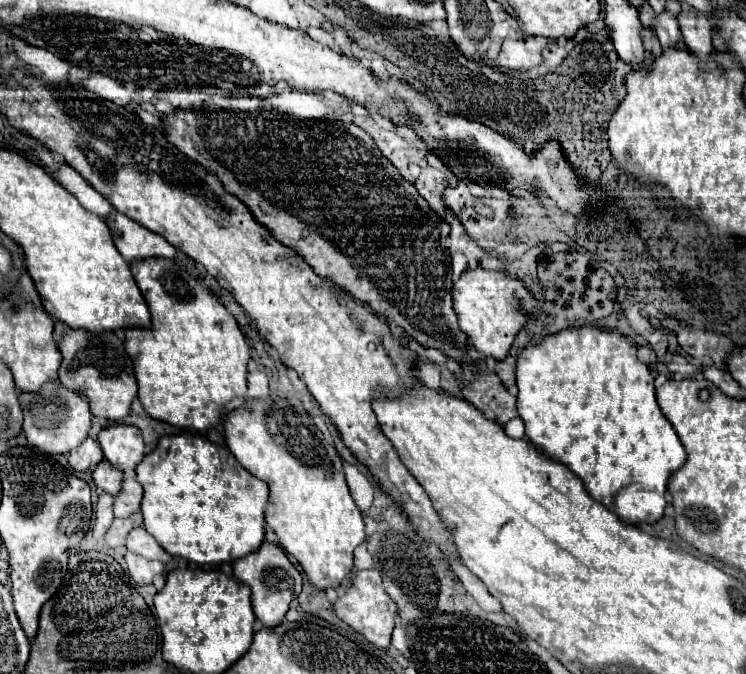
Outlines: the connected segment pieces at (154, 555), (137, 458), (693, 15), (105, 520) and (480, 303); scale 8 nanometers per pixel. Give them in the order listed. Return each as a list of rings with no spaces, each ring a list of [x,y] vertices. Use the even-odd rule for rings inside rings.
[[[138,526],[138,528],[134,528],[134,530],[128,534],[128,544],[126,544],[126,546],[128,546],[128,550],[132,550],[132,552],[148,558],[148,560],[160,560],[160,562],[164,562],[164,564],[172,560],[172,556],[156,542],[154,536],[150,536],[150,534],[144,530],[144,526]]]
[[[112,424],[98,434],[104,458],[118,470],[134,470],[144,458],[142,432],[136,426]]]
[[[680,12],[678,24],[684,36],[684,44],[690,48],[690,52],[700,60],[708,60],[708,56],[714,52],[712,24],[708,16],[700,12]]]
[[[102,492],[98,496],[98,504],[96,504],[96,520],[94,520],[94,534],[98,538],[102,538],[106,534],[106,530],[110,528],[114,516],[112,516],[112,504],[114,504],[114,496],[108,496],[106,492]]]
[[[466,268],[454,282],[454,310],[460,320],[460,328],[468,334],[468,340],[484,356],[504,360],[518,330],[538,314],[540,304],[522,286],[518,278],[510,278],[506,272],[478,268]]]

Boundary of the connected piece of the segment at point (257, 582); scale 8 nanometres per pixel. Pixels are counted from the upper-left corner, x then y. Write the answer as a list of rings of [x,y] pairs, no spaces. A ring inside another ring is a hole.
[[[264,542],[256,552],[250,552],[248,556],[232,562],[234,576],[242,582],[246,582],[252,588],[252,608],[256,618],[272,628],[280,624],[284,614],[288,612],[288,606],[294,598],[298,598],[302,590],[302,574],[296,570],[296,566],[288,560],[286,552],[272,542]]]

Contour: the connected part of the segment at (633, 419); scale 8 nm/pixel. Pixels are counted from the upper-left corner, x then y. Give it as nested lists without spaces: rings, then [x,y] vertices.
[[[590,322],[580,328],[550,334],[538,344],[528,344],[518,354],[516,382],[520,390],[518,414],[524,420],[526,436],[532,444],[540,446],[546,456],[562,462],[580,476],[596,502],[610,504],[610,512],[628,524],[654,524],[664,516],[668,478],[684,464],[686,452],[656,402],[654,376],[650,368],[638,360],[636,344],[630,338],[612,334]]]

